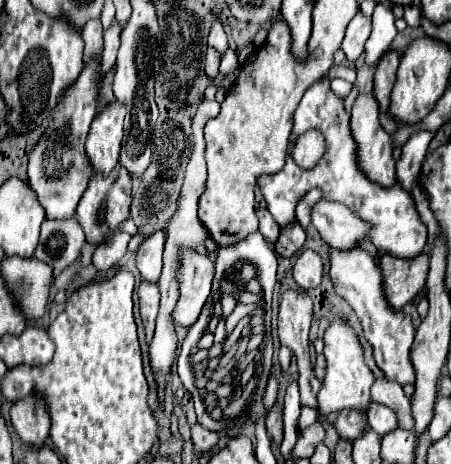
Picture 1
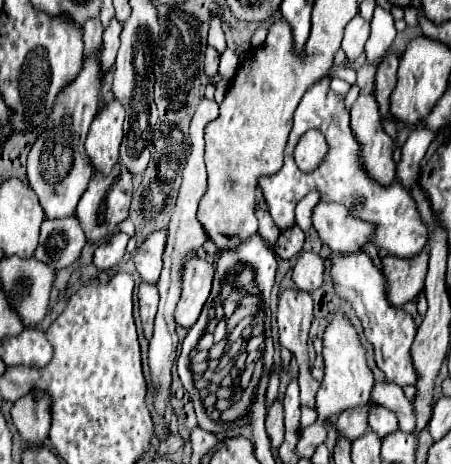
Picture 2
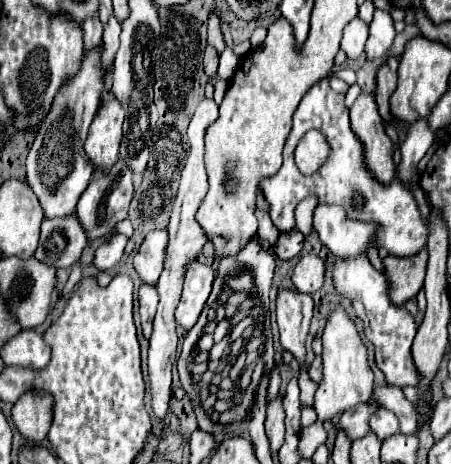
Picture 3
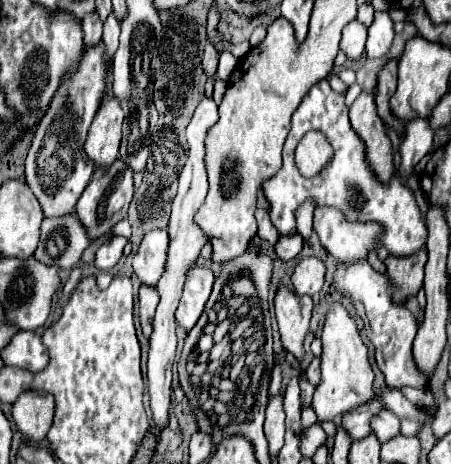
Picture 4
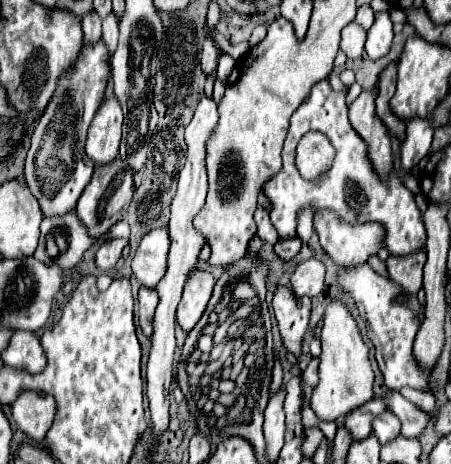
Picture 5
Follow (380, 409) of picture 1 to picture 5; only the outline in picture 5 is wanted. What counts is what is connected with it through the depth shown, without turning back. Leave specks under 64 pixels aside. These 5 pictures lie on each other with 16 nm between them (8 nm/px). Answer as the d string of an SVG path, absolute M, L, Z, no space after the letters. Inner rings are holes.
M386 410L372 422L372 432L380 440L380 444L386 444L400 436L400 420L390 410Z

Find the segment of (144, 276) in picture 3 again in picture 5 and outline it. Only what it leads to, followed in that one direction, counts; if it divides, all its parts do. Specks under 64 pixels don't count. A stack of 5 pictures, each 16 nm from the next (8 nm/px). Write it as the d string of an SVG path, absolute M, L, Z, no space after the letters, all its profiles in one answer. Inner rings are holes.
M152 230L142 238L132 258L134 276L142 286L156 288L156 284L164 276L168 246L170 246L170 238L166 230Z

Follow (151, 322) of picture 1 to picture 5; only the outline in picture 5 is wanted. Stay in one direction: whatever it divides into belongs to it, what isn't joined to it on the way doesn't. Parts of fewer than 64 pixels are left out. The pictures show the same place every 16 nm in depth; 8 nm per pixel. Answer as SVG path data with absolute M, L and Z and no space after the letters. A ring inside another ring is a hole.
M140 288L138 292L138 316L140 316L140 328L144 336L152 334L152 320L154 320L154 310L158 306L158 294L154 288Z

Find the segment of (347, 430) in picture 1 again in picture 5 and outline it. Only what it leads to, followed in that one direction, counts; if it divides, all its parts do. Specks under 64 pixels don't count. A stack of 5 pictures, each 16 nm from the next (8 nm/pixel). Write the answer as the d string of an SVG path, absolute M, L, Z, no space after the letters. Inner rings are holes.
M372 398L370 402L362 404L360 408L348 412L344 416L344 428L350 432L354 440L362 440L372 434L372 420L380 416L380 412L386 410L386 404L378 398Z

